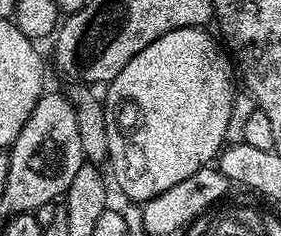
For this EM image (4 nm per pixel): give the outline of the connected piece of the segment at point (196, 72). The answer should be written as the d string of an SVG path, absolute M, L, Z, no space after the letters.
M187 27L186 29L174 29L170 33L166 33L166 37L158 37L158 41L154 41L154 45L146 45L146 49L142 49L142 53L138 53L138 57L134 57L128 62L126 69L122 69L122 73L118 73L118 77L114 77L111 83L107 84L105 91L108 92L102 95L106 113L106 138L110 140L107 166L112 167L112 175L116 178L121 193L125 195L125 200L131 201L133 204L143 205L148 200L166 193L166 189L178 185L178 181L186 181L186 177L198 173L198 169L209 166L225 146L226 125L230 122L230 109L234 94L234 86L232 87L234 63L226 54L225 48L215 38L212 40L207 35L208 33L202 27Z

